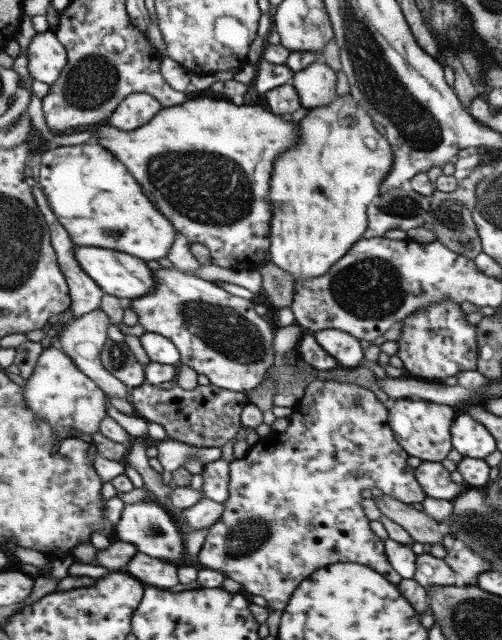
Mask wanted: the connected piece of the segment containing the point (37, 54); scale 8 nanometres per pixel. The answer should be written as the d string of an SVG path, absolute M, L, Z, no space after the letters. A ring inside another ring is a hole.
M53 30L35 32L25 51L28 74L33 80L51 85L66 62L66 51Z

